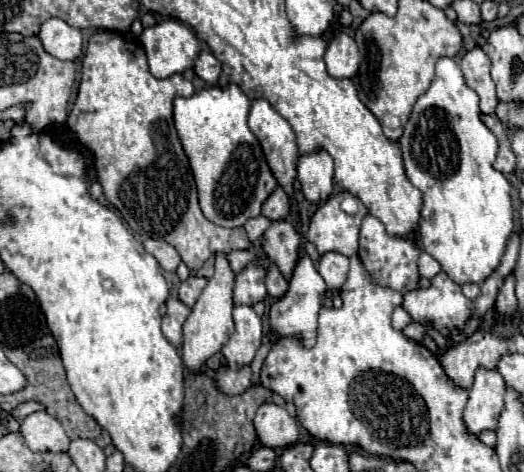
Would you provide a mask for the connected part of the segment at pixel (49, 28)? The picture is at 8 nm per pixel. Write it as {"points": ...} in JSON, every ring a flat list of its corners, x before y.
{"points":[[50,18,40,26,38,38,44,50,58,60,76,60,82,52,82,34,60,18]]}

